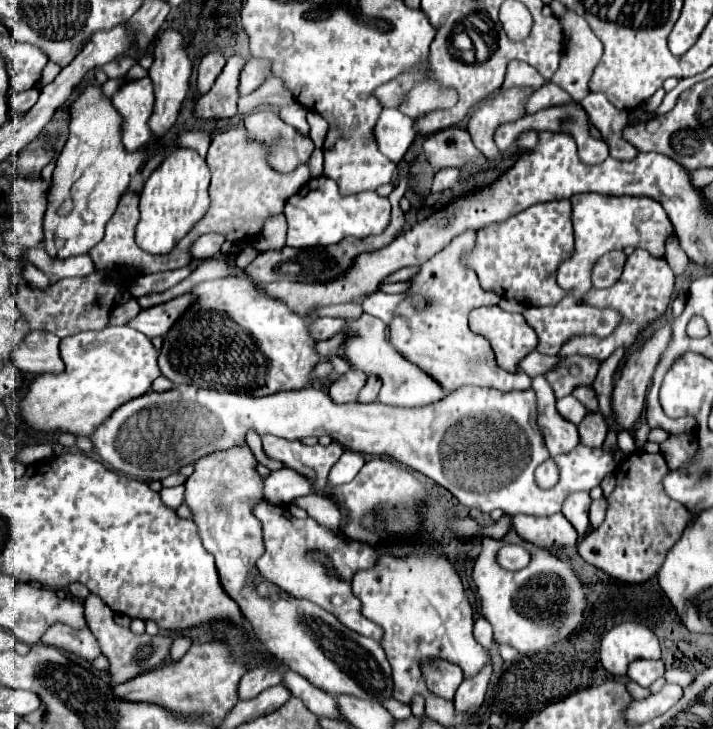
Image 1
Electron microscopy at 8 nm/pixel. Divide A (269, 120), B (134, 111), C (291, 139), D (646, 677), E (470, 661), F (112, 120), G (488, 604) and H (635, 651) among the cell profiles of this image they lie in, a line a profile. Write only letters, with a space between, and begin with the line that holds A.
A C
B
D
E
F
G
H

